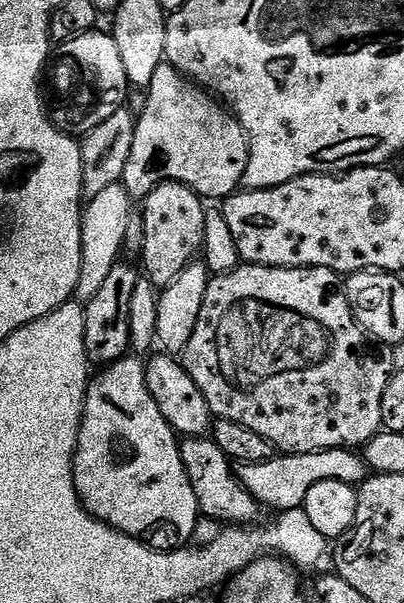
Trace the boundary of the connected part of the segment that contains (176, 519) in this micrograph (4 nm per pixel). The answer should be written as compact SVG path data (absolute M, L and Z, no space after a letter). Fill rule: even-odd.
M126 355L120 361L115 361L112 365L104 366L98 372L101 374L98 377L96 374L90 380L89 392L85 394L85 409L81 413L81 430L77 436L77 450L73 456L73 482L75 483L75 491L79 495L83 507L95 519L99 519L103 523L107 523L111 527L115 527L119 531L135 537L139 541L144 541L145 544L150 545L153 549L164 549L166 551L179 549L188 546L194 540L197 532L197 522L201 517L201 508L195 499L195 491L191 487L191 479L183 467L178 434L173 432L173 429L167 423L167 419L163 419L163 411L159 411L159 406L156 405L155 399L151 399L151 391L147 391L145 361L142 358L139 359L133 356Z

